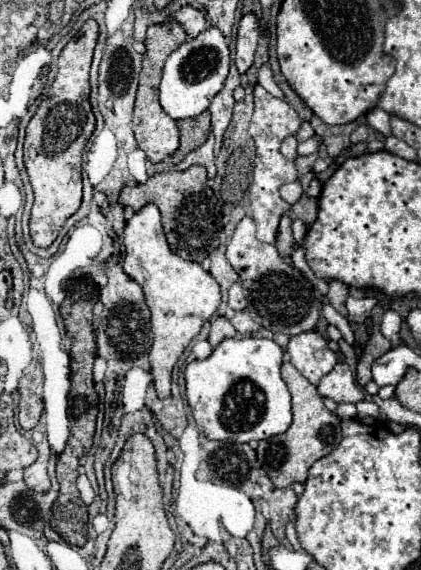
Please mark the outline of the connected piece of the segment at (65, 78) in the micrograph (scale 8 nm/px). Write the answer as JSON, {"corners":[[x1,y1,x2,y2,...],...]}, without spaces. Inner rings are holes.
{"corners":[[86,21,80,33,68,41,58,57,58,75,50,95,42,97,38,111,26,127,24,165,34,189,30,213,30,237,36,247,50,247,66,219,78,211,82,201,82,151,94,131,94,113,88,101,88,71,98,39,98,23]]}

